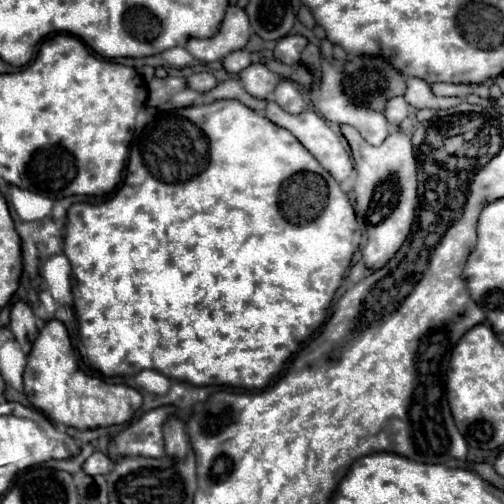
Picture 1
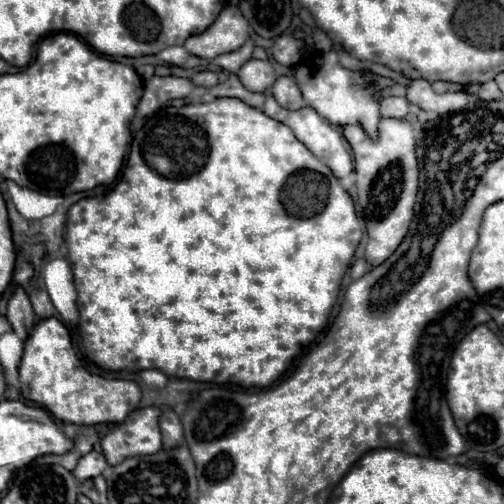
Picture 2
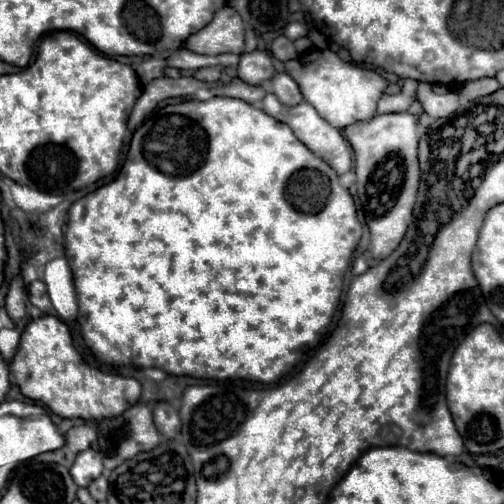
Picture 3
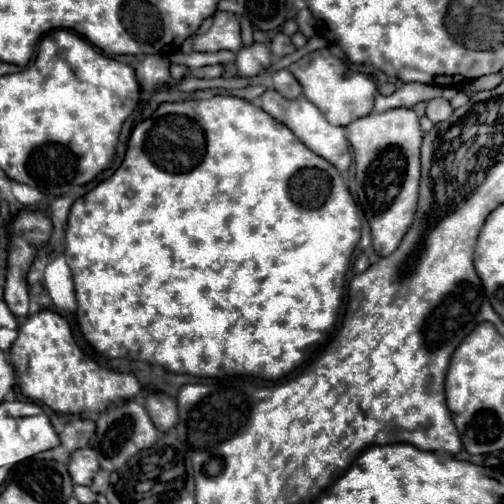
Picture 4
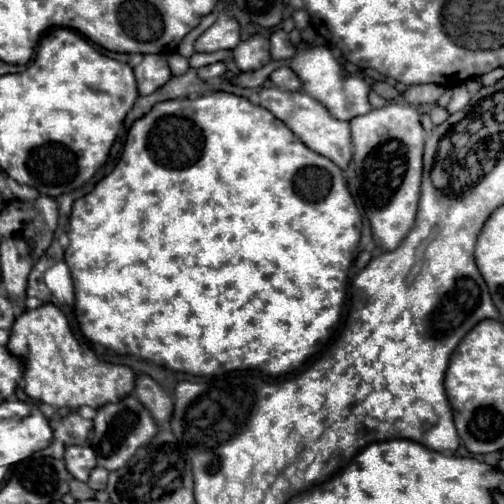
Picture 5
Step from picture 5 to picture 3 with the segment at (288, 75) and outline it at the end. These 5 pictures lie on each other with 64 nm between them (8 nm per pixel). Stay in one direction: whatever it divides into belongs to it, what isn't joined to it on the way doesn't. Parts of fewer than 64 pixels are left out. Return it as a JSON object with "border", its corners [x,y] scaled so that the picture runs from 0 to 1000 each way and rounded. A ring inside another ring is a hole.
{"border":[[[548,147],[548,151],[540,155],[540,183],[548,187],[548,194],[552,194],[560,206],[571,206],[571,210],[603,202],[591,167],[587,167],[571,147]]]}

